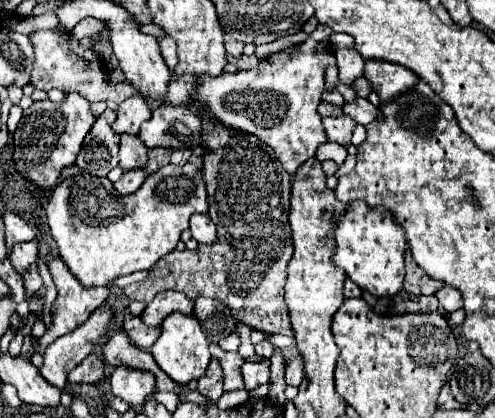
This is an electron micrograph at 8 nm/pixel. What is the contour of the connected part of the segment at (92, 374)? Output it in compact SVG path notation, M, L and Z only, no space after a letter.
M91 353L89 357L85 357L75 369L69 371L67 375L67 383L99 383L99 379L103 379L105 375L105 363L99 355Z

